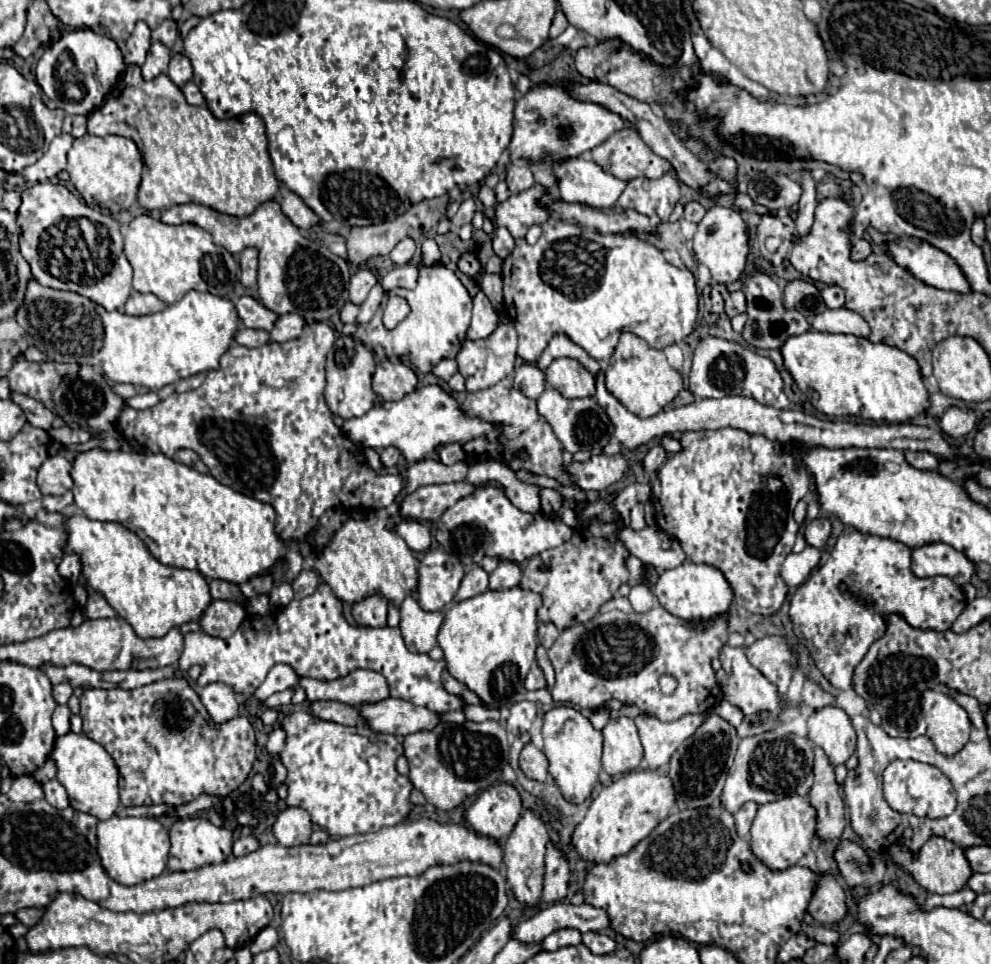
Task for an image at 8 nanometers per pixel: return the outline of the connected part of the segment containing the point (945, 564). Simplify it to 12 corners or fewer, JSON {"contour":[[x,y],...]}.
{"contour":[[945,543],[913,549],[917,577],[945,575],[963,587],[975,563]]}

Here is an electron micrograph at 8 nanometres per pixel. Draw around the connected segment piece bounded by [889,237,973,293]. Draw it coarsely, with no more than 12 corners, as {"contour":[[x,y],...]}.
{"contour":[[917,237],[889,243],[889,255],[937,289],[971,293],[961,267]]}

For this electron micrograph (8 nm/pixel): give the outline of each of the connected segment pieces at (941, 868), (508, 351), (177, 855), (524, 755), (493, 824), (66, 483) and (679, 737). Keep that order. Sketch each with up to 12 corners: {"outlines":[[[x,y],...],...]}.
{"outlines":[[[931,837],[897,843],[891,861],[929,893],[955,893],[973,873],[963,849]],[[499,329],[463,343],[457,355],[467,391],[513,375],[517,333]],[[201,817],[169,831],[169,871],[191,871],[231,855],[233,833]],[[525,745],[519,765],[529,779],[547,781],[549,759]],[[513,785],[479,793],[465,813],[485,837],[505,839],[523,813]],[[49,457],[37,475],[43,495],[63,495],[73,487],[71,461]],[[637,715],[651,771],[663,769],[701,725],[701,715],[663,723]]]}

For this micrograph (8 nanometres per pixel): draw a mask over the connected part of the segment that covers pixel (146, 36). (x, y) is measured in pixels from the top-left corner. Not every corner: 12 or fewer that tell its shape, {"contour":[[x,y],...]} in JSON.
{"contour":[[145,21],[135,25],[127,39],[127,65],[143,65],[151,29]]}

